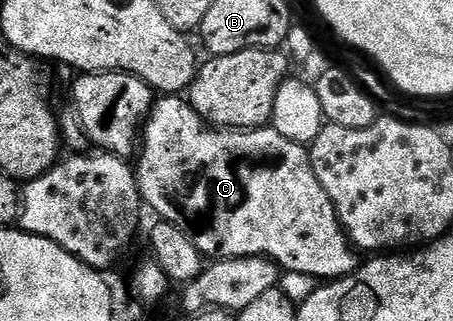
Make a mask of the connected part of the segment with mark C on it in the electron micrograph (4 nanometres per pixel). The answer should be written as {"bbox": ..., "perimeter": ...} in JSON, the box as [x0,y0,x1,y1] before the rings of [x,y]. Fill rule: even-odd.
{"bbox":[133,95,357,283],"perimeter":[[[163,95],[154,102],[153,108],[141,130],[141,152],[138,154],[139,166],[135,165],[133,174],[135,184],[139,186],[139,196],[142,204],[151,209],[156,209],[158,215],[164,221],[178,222],[179,213],[183,221],[191,225],[193,242],[204,258],[215,261],[236,261],[242,257],[266,257],[268,261],[274,261],[280,270],[288,273],[300,273],[312,279],[322,279],[330,283],[345,277],[350,277],[356,272],[355,257],[357,253],[349,244],[342,226],[335,215],[333,207],[321,183],[317,183],[317,177],[313,175],[310,165],[307,163],[308,150],[301,145],[293,145],[287,142],[274,127],[264,127],[252,131],[220,131],[214,127],[208,127],[207,123],[191,108],[190,104],[179,95]]]}

